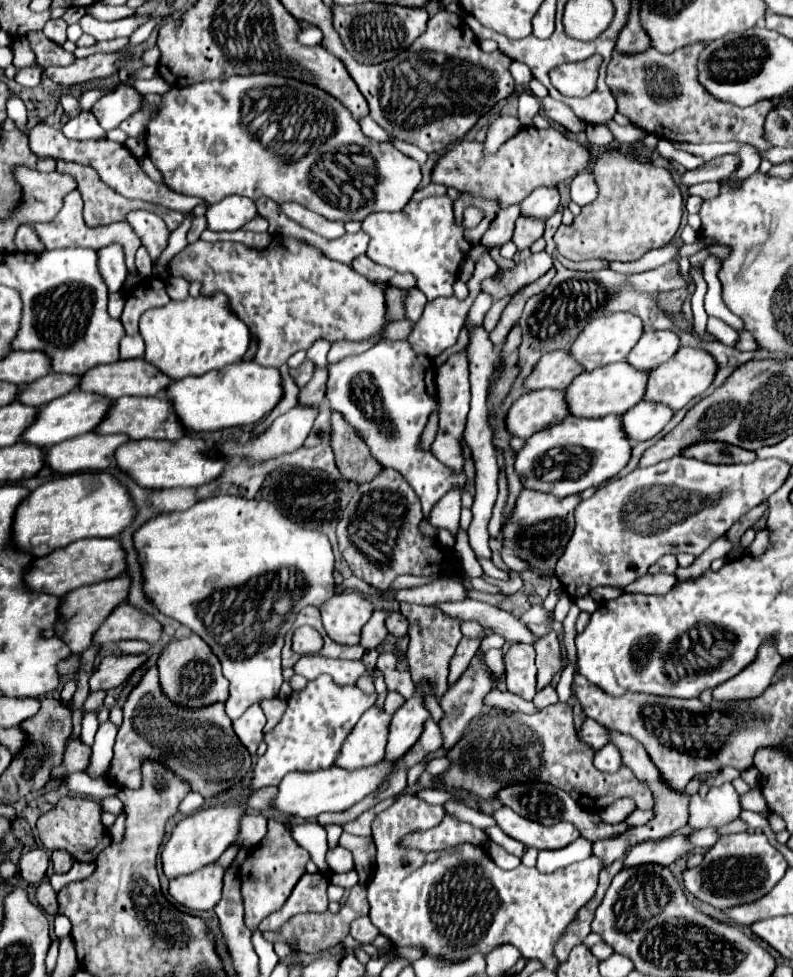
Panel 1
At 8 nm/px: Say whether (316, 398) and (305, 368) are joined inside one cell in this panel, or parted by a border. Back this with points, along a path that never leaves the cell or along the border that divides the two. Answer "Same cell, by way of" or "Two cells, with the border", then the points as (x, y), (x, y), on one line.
Two cells, with the border (300, 389), (302, 389), (312, 379), (313, 373), (315, 372), (315, 368)

